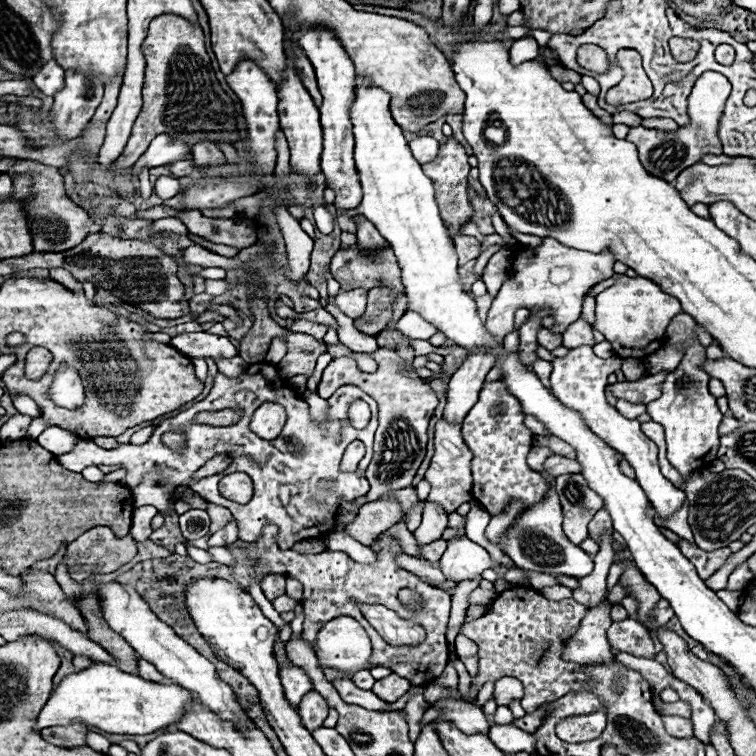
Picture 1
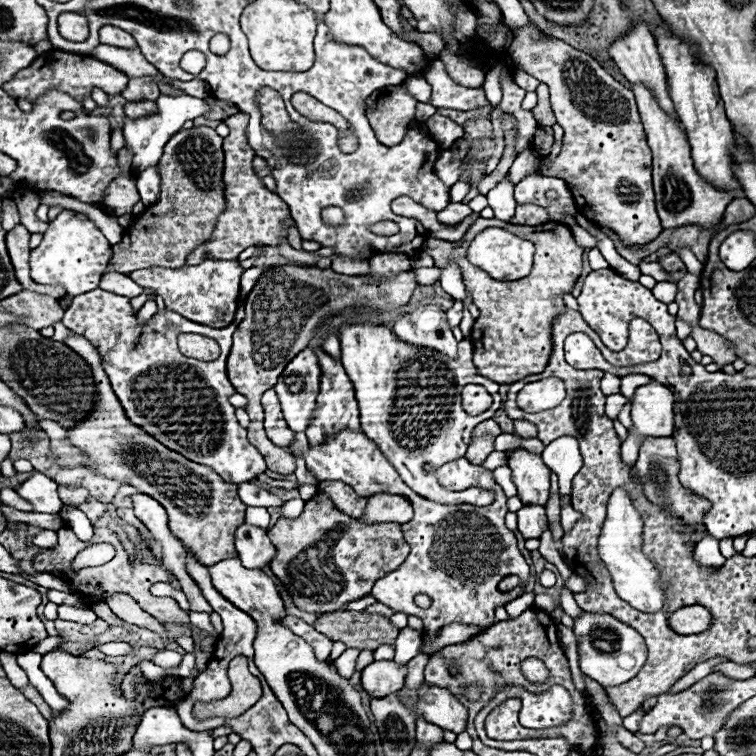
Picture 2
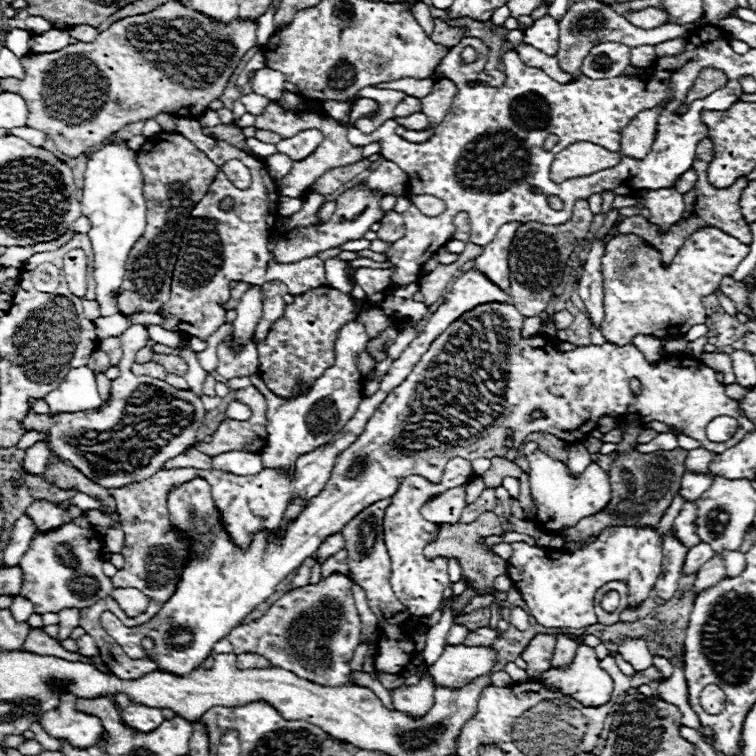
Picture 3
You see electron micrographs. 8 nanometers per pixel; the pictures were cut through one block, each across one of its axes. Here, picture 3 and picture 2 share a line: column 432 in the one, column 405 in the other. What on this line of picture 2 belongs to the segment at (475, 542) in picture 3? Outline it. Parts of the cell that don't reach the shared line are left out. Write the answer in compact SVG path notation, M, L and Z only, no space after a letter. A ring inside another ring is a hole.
M324 494L310 498L298 518L278 518L268 536L276 546L270 568L292 594L294 604L306 612L344 610L346 604L368 596L376 580L396 570L410 552L400 524L364 524L340 512Z

